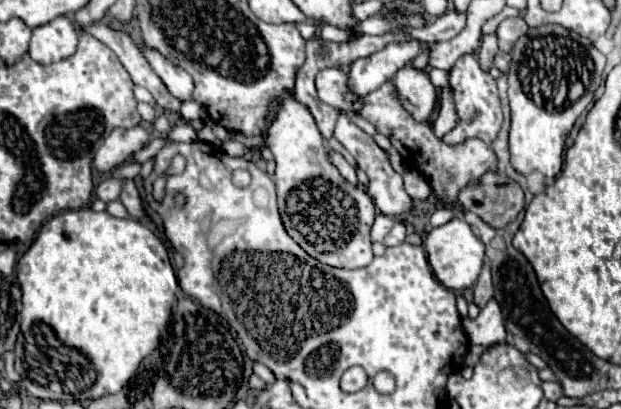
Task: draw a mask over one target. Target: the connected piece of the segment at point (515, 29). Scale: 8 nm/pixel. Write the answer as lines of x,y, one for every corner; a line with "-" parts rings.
520,16
506,18
500,22
496,32
498,32
498,40
500,40
500,50
508,52
508,50
512,50
514,42
528,32
528,24

